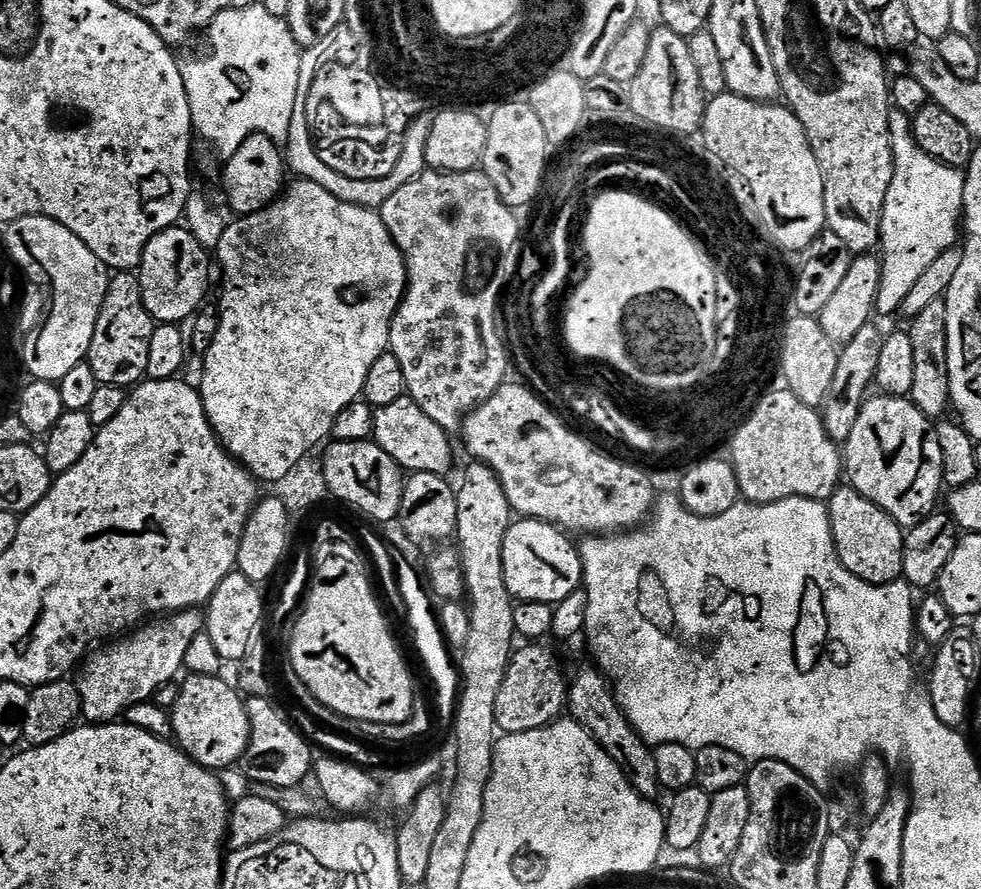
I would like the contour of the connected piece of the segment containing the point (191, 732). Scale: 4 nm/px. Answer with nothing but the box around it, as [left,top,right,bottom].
[170,674,250,770]

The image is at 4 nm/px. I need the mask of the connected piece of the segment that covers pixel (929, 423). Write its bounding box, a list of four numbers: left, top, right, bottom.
[842,394,945,530]

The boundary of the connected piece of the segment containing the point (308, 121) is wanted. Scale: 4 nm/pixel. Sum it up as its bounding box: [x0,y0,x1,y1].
[304,106,407,181]

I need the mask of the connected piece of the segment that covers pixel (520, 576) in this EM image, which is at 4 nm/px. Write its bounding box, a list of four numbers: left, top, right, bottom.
[502,518,584,606]

